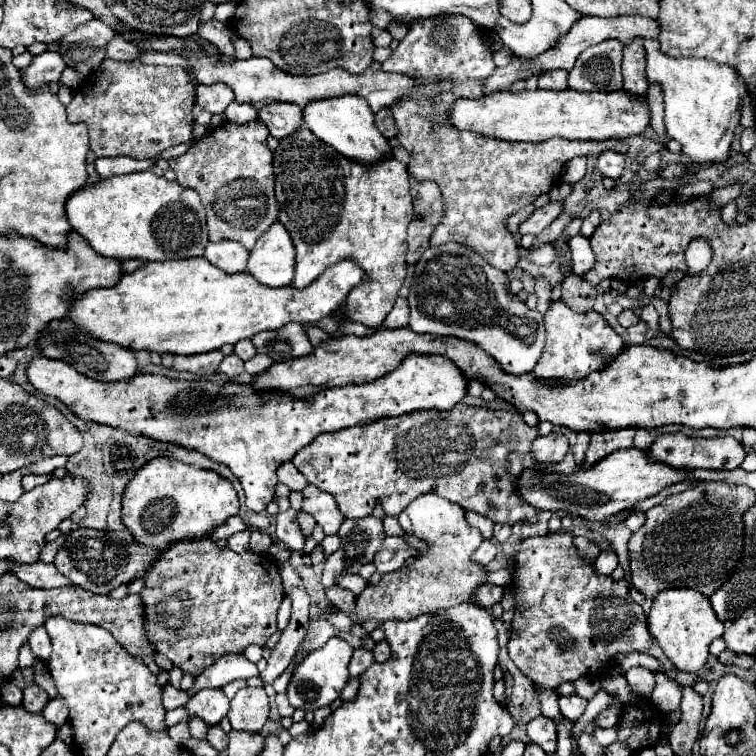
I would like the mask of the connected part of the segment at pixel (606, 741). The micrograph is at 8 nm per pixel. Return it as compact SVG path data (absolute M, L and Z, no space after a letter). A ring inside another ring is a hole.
M595 723L594 725L594 737L598 739L598 742L601 746L607 747L614 743L617 739L617 731L615 730L616 728L607 728L607 729L602 729L598 727Z

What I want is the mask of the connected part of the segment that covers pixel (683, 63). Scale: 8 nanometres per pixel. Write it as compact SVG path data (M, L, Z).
M644 39L646 49L646 77L656 81L664 91L664 123L666 133L682 145L682 155L692 163L726 163L730 157L730 143L740 125L742 99L748 90L742 77L728 65L718 65L706 59L672 59L660 53L658 39Z

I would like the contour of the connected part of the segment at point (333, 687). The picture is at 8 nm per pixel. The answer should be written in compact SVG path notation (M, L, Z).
M332 637L332 639L328 639L328 643L324 647L312 651L292 673L292 679L286 689L290 705L294 709L302 709L302 711L316 711L320 707L330 705L334 699L338 699L342 687L350 679L348 661L352 657L352 651L354 649L340 637Z

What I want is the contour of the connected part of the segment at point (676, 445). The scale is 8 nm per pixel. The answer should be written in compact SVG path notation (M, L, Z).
M666 433L658 435L658 439L644 451L650 461L666 463L674 469L712 469L712 471L722 471L722 469L736 469L744 461L746 453L742 443L738 443L734 437L724 435L724 437L712 437L712 439L692 439L684 433Z

